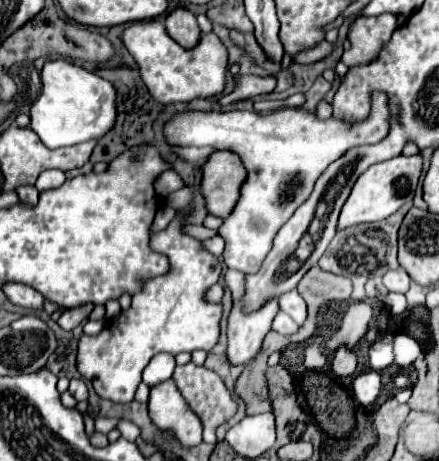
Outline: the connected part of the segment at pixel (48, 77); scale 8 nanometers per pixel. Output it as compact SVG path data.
M47 60L41 70L41 94L31 106L31 128L47 148L75 146L101 138L115 124L115 88L95 72L89 72L69 60Z

